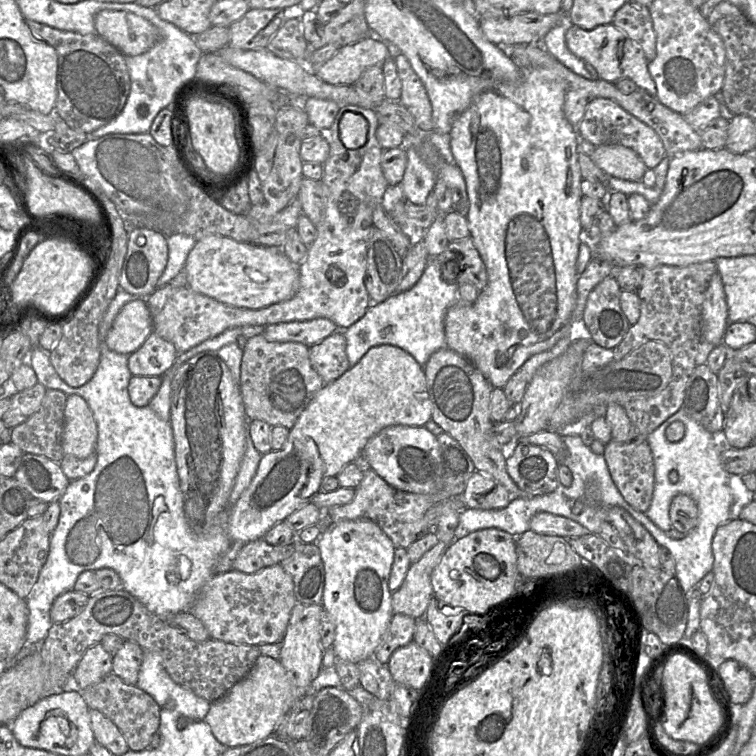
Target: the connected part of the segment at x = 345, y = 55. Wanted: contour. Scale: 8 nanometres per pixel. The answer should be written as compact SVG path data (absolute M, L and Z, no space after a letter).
M371 33L371 36L365 39L341 47L315 71L315 75L328 84L354 85L367 68L382 66L394 52L388 43Z

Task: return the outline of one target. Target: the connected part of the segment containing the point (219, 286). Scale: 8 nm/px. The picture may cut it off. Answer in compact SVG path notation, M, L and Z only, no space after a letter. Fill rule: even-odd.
M218 235L207 236L196 242L187 257L184 270L188 287L193 291L238 308L261 309L288 300L299 286L299 267L288 259L282 248L238 242Z

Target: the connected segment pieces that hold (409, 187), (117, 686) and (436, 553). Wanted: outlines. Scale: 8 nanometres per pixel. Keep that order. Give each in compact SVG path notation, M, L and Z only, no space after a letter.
M406 147L407 165L401 181L406 199L415 205L425 205L428 195L435 188L437 174L431 169L413 147Z
M113 672L79 691L89 709L102 712L118 727L130 750L142 751L149 748L151 737L158 732L160 726L160 707L153 697L136 685L125 683Z
M438 541L417 562L410 565L402 584L391 595L394 614L424 619L430 599L433 597L431 573L448 546L448 543Z

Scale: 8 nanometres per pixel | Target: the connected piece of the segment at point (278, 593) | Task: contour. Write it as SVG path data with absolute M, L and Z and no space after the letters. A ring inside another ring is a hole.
M275 564L255 573L216 573L201 588L191 613L203 623L211 639L260 645L282 642L295 604L293 579L281 564Z

